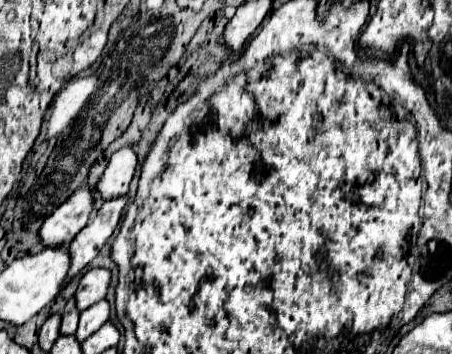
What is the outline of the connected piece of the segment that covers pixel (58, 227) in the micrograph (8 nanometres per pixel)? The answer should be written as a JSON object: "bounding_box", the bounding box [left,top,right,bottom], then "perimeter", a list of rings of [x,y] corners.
{"bounding_box":[38,185,92,247],"perimeter":[[[82,185],[66,203],[62,203],[38,231],[40,243],[44,247],[68,245],[80,229],[86,227],[92,213],[92,193]]]}

